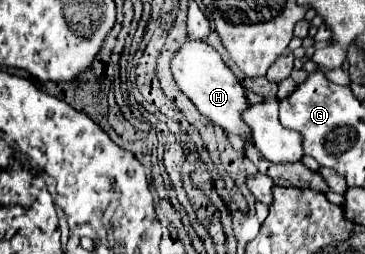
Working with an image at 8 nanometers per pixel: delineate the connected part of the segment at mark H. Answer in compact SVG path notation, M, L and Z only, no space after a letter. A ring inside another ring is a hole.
M188 37L188 41L182 45L182 49L174 53L172 75L174 75L180 91L186 93L188 99L198 107L200 115L208 117L214 125L220 125L226 133L234 133L234 135L244 137L244 141L252 141L250 129L242 121L242 113L248 107L246 91L244 91L242 83L236 79L236 75L230 71L230 67L214 51L214 47L210 47L204 41Z

